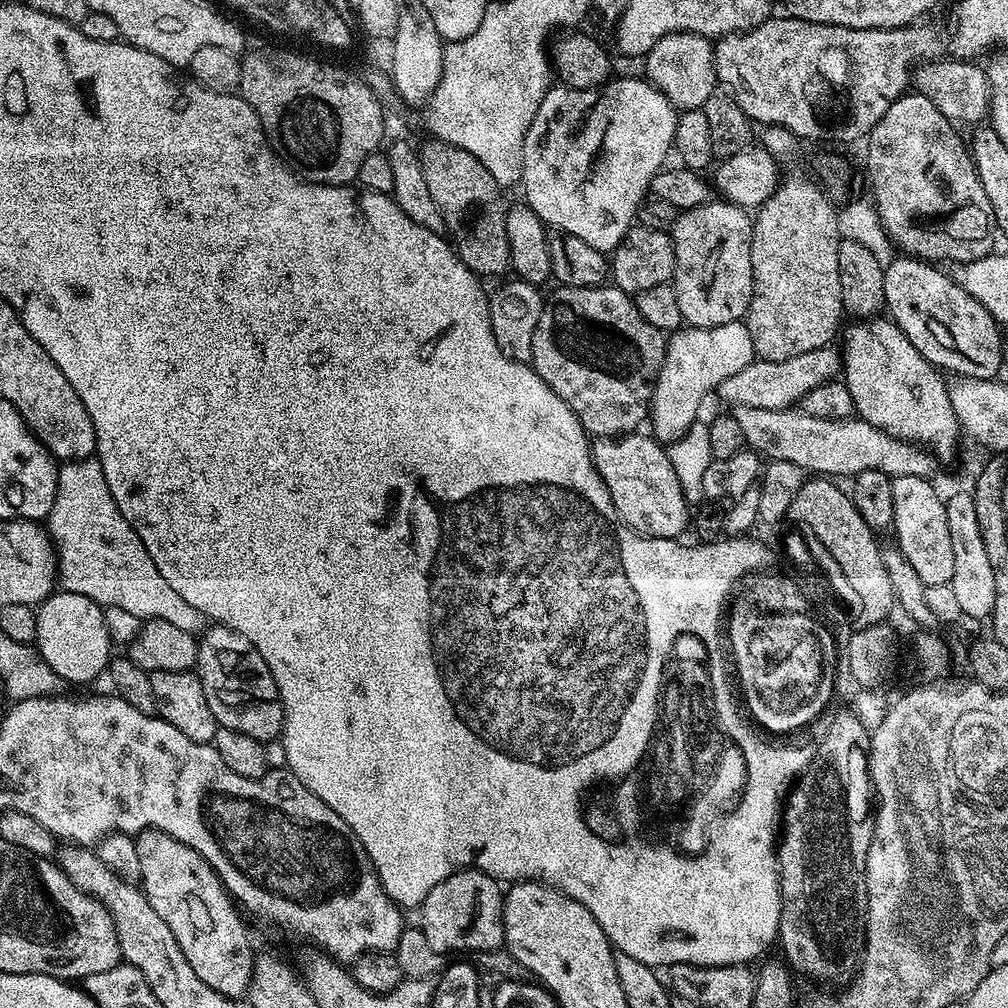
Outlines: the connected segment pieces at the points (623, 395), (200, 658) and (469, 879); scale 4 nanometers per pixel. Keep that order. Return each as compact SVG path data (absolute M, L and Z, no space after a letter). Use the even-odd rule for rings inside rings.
M615 286L595 288L555 289L557 292L544 301L542 318L534 326L534 346L531 366L536 373L574 410L585 433L592 438L619 438L637 431L640 423L650 416L652 389L664 361L666 347L665 333L650 326L642 314L638 314L635 299L629 293Z
M208 626L199 637L194 669L202 682L202 690L206 694L206 703L210 705L210 714L214 714L217 725L230 730L238 730L238 734L246 734L261 742L269 742L281 735L284 726L284 707L276 695L276 683L270 674L270 666L258 654L258 650L235 628Z
M461 870L446 877L430 894L426 894L418 909L421 934L434 951L480 952L491 954L504 942L504 892L493 876L475 870Z

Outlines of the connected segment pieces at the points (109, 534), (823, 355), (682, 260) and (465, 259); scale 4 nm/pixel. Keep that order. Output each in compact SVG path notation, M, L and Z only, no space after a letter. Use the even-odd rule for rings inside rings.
M95 458L69 460L59 465L56 477L56 497L46 521L46 531L56 550L59 587L70 594L82 594L82 598L90 598L103 609L118 606L144 620L170 622L178 626L178 630L199 633L202 628L200 612L194 610L190 602L182 602L179 594L170 590L166 578L158 574L158 566L154 566L154 558L150 558L146 546L142 546L142 538L138 538L138 534L134 534L134 526L122 518L114 502L114 494L110 494L110 486L106 486L106 474L102 474L100 461Z
M832 346L809 350L797 354L785 361L766 361L753 359L738 374L730 374L721 382L718 395L726 403L736 408L758 408L760 410L783 410L799 405L800 400L814 390L814 386L822 386L828 380L837 379L842 368L842 356Z
M720 198L699 204L697 208L685 208L677 215L670 229L674 246L674 274L671 283L676 289L678 310L682 310L685 325L694 328L713 328L745 319L752 296L752 224L753 217L745 209Z
M431 143L419 149L422 174L460 263L481 278L507 273L512 259L506 238L506 204L500 201L500 185L490 178L490 170L486 170L478 158L466 154L466 150L453 144Z

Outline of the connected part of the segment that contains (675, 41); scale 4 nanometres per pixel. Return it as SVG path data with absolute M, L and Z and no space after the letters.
M693 32L666 34L643 57L643 75L677 110L703 108L706 98L718 91L714 44L709 37Z

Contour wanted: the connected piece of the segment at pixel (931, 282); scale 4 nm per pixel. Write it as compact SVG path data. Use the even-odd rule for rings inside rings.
M907 254L897 255L897 260L887 261L884 270L884 307L887 315L910 338L914 350L922 354L938 370L945 373L956 372L957 377L969 376L979 380L990 380L999 377L1000 363L1004 360L1004 348L1000 345L1001 325L978 302L958 286L951 275L939 272L939 267L921 258Z

